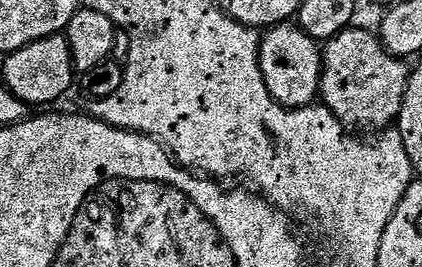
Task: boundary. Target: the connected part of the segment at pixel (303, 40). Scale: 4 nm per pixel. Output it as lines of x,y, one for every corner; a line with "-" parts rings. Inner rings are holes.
289,22
278,24
262,35
259,62
267,90
277,104
296,110
310,107
318,99
321,90
321,53
318,41
311,39
301,27

